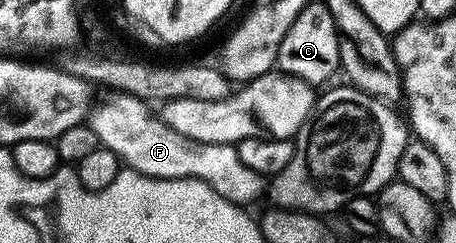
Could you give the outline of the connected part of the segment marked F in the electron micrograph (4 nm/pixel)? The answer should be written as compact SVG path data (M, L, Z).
M115 92L106 103L98 108L97 106L89 116L88 124L94 129L103 147L108 147L125 163L127 168L138 171L143 175L153 179L201 179L210 189L214 189L222 197L226 197L230 202L237 205L249 205L260 194L265 194L265 176L254 173L250 165L242 162L242 157L238 157L235 146L230 143L203 143L197 139L191 139L170 129L163 118L154 117L149 109L147 102L143 99L132 96L129 93Z

